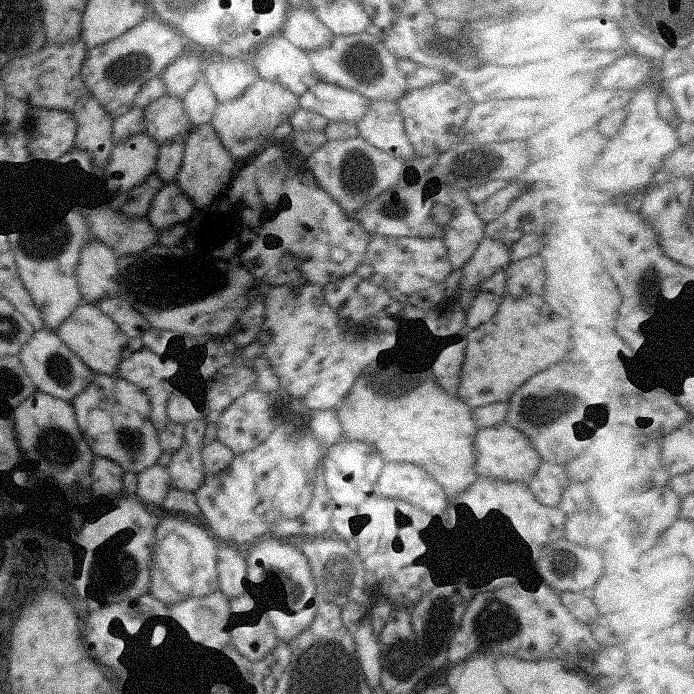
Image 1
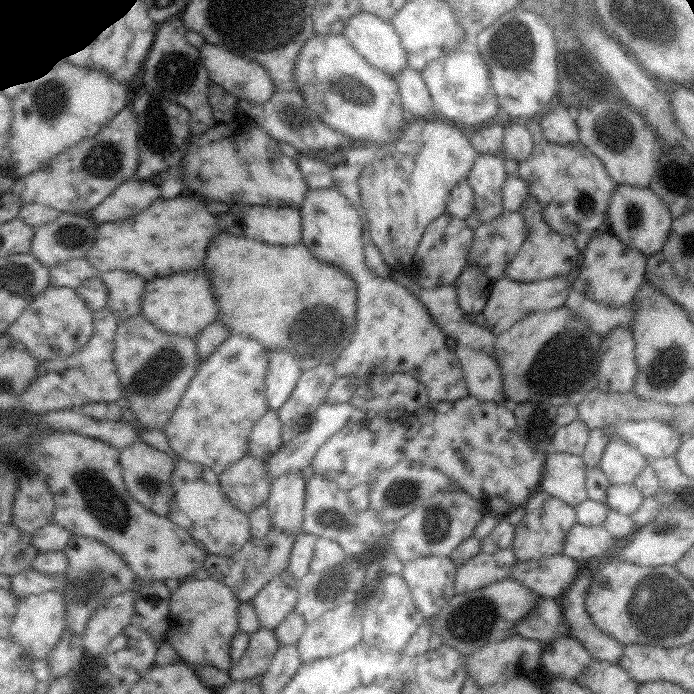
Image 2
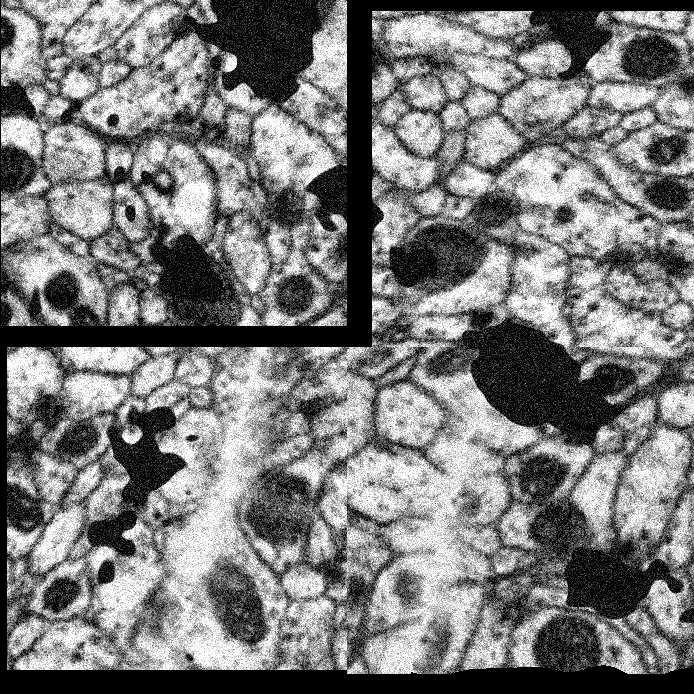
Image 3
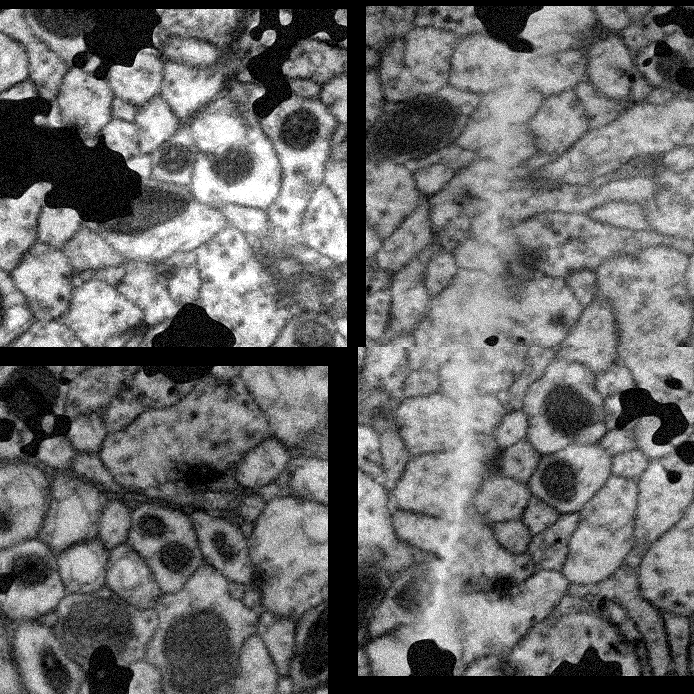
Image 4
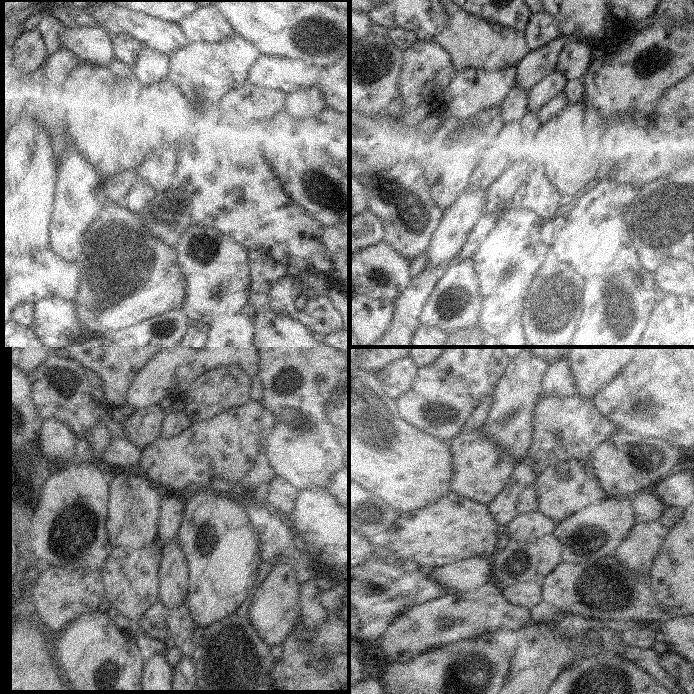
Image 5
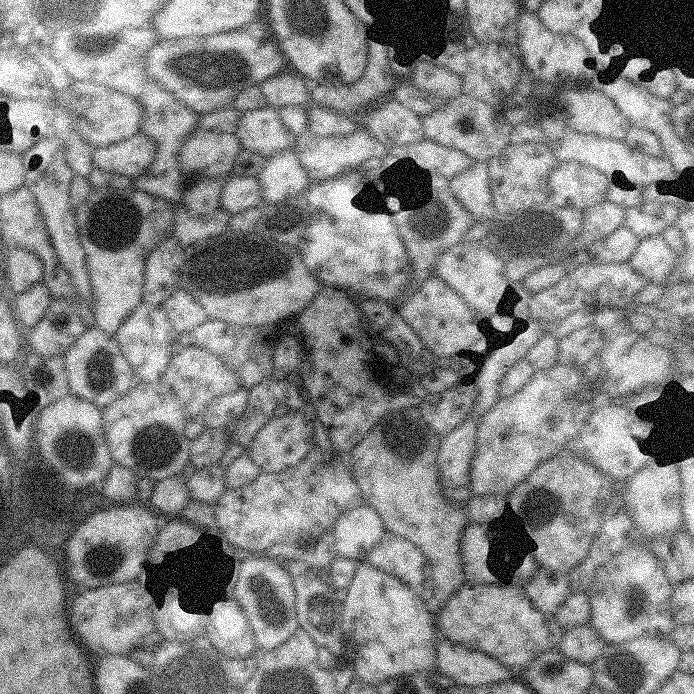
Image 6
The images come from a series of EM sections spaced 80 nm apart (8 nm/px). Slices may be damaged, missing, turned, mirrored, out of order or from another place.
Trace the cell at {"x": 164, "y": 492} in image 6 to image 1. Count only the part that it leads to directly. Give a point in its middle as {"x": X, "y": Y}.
{"x": 150, "y": 486}

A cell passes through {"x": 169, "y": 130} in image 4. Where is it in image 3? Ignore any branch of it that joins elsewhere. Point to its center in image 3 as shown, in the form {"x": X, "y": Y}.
{"x": 491, "y": 140}

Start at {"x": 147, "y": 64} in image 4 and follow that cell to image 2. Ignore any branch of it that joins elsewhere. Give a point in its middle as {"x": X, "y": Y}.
{"x": 623, "y": 498}

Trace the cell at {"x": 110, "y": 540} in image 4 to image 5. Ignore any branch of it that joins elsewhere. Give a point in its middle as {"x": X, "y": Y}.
{"x": 170, "y": 514}

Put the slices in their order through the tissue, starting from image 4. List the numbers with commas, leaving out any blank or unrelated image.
4, 6, 1, 2, 3, 5

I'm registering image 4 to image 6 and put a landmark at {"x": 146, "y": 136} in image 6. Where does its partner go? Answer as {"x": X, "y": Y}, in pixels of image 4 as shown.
{"x": 37, "y": 82}

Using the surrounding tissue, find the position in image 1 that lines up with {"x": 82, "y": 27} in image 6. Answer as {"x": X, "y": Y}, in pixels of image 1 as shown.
{"x": 28, "y": 50}

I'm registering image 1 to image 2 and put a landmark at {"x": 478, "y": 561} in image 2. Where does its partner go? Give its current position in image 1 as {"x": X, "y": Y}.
{"x": 332, "y": 111}

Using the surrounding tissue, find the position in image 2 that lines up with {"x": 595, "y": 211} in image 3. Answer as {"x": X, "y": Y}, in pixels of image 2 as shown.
{"x": 462, "y": 448}

